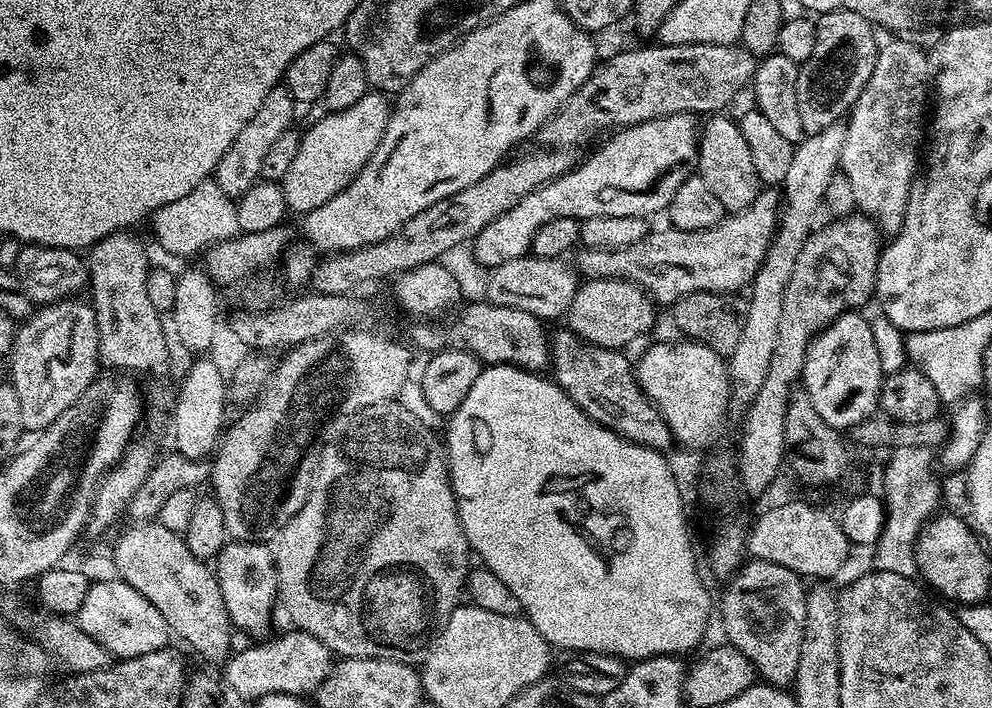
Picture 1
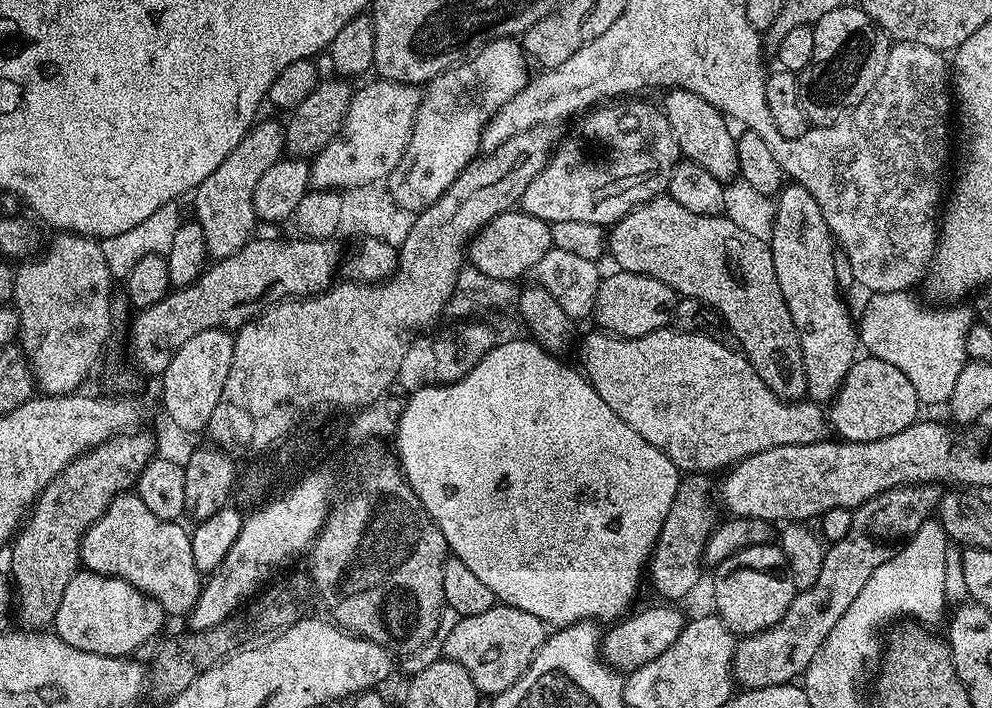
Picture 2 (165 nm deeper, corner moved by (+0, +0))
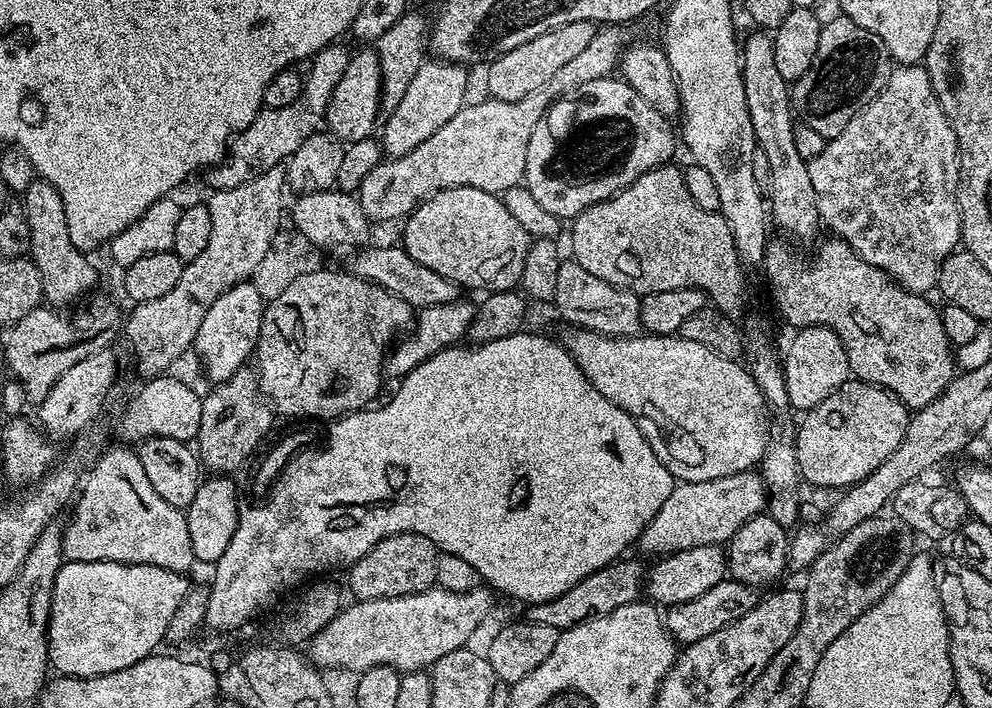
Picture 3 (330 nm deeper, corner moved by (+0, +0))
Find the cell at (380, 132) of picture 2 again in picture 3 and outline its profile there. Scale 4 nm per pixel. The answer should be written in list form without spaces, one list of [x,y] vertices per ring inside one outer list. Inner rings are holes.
[[[425,62],[420,65],[418,74],[410,80],[410,86],[406,86],[400,101],[387,113],[382,124],[385,157],[395,158],[410,154],[410,150],[422,146],[422,142],[426,142],[430,134],[438,134],[438,130],[442,130],[442,126],[446,126],[446,122],[450,122],[450,118],[454,118],[454,114],[465,107],[464,95],[468,92],[469,69],[462,64],[432,63],[436,64]]]

